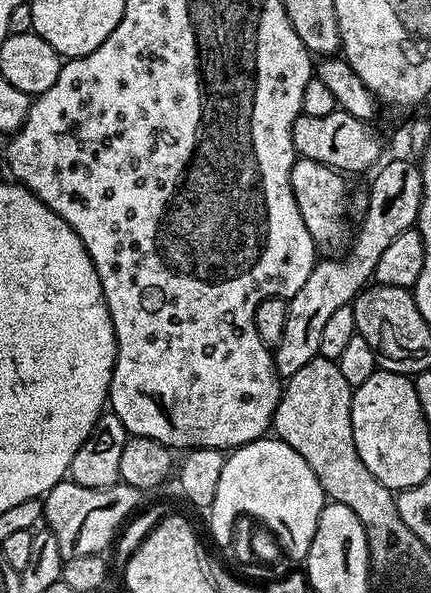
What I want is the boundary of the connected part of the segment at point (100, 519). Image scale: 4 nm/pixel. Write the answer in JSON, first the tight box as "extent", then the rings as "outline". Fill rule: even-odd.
{"extent":[43,480,141,560],"outline":[[[70,480],[58,482],[43,498],[43,520],[57,536],[65,560],[100,554],[112,540],[123,520],[139,506],[141,492],[132,486],[116,484],[109,488],[85,488]]]}

